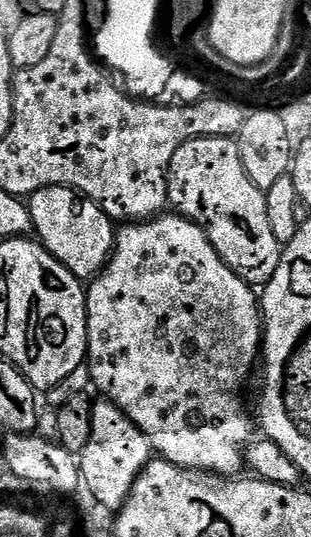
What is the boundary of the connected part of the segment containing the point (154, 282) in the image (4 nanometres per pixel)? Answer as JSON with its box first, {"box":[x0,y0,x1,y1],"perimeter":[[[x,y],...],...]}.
{"box":[86,213,264,477],"perimeter":[[[162,213],[149,221],[130,221],[117,228],[114,250],[110,262],[89,280],[86,287],[86,320],[88,321],[88,345],[86,363],[90,367],[90,379],[99,396],[116,404],[145,433],[151,448],[172,465],[191,473],[213,473],[218,477],[234,477],[244,467],[244,452],[256,431],[256,423],[246,412],[246,403],[238,394],[250,379],[260,359],[264,324],[260,314],[260,299],[253,295],[251,284],[245,283],[237,273],[216,253],[197,223],[177,213]]]}

